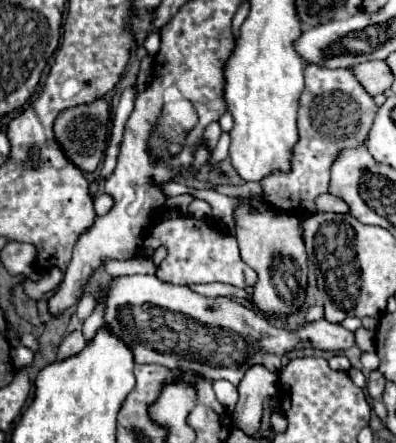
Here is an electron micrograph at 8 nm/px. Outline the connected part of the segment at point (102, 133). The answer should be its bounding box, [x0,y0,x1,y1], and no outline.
[55,99,109,171]

